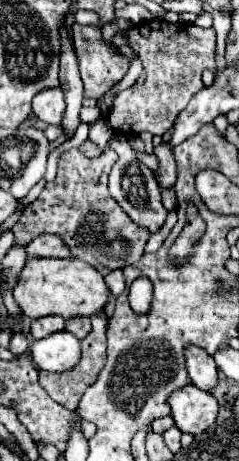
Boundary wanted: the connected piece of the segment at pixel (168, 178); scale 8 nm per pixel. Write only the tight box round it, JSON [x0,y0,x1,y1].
[153,142,177,190]

